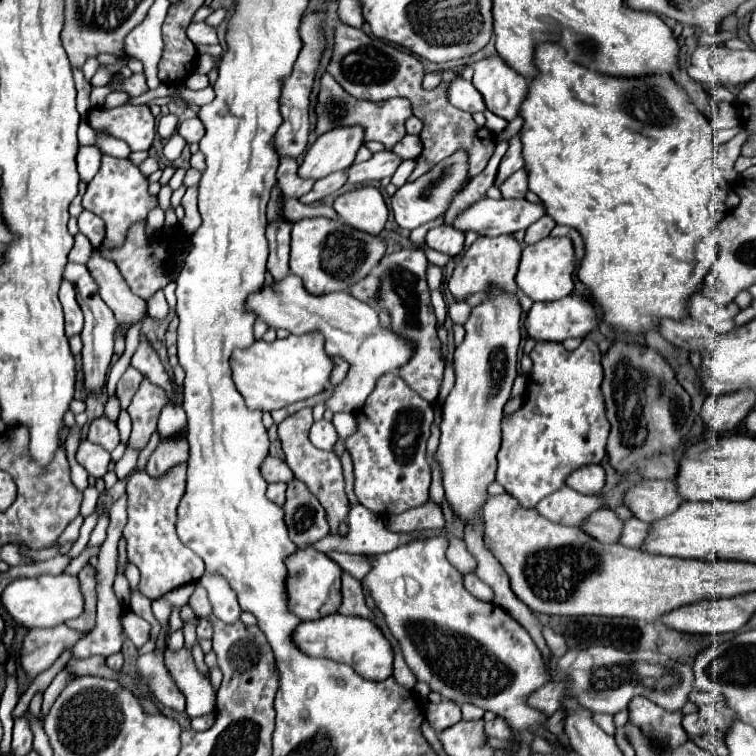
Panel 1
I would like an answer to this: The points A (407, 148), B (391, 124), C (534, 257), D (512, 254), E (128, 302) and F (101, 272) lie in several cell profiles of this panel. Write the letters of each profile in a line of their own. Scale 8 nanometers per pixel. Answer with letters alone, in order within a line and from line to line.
A
B
C
D
E F

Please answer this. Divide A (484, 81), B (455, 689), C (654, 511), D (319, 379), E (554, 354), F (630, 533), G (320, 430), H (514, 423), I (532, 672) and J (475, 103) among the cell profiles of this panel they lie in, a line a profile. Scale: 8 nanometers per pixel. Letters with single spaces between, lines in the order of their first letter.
A
B I
C
D
E H
F
G
J

